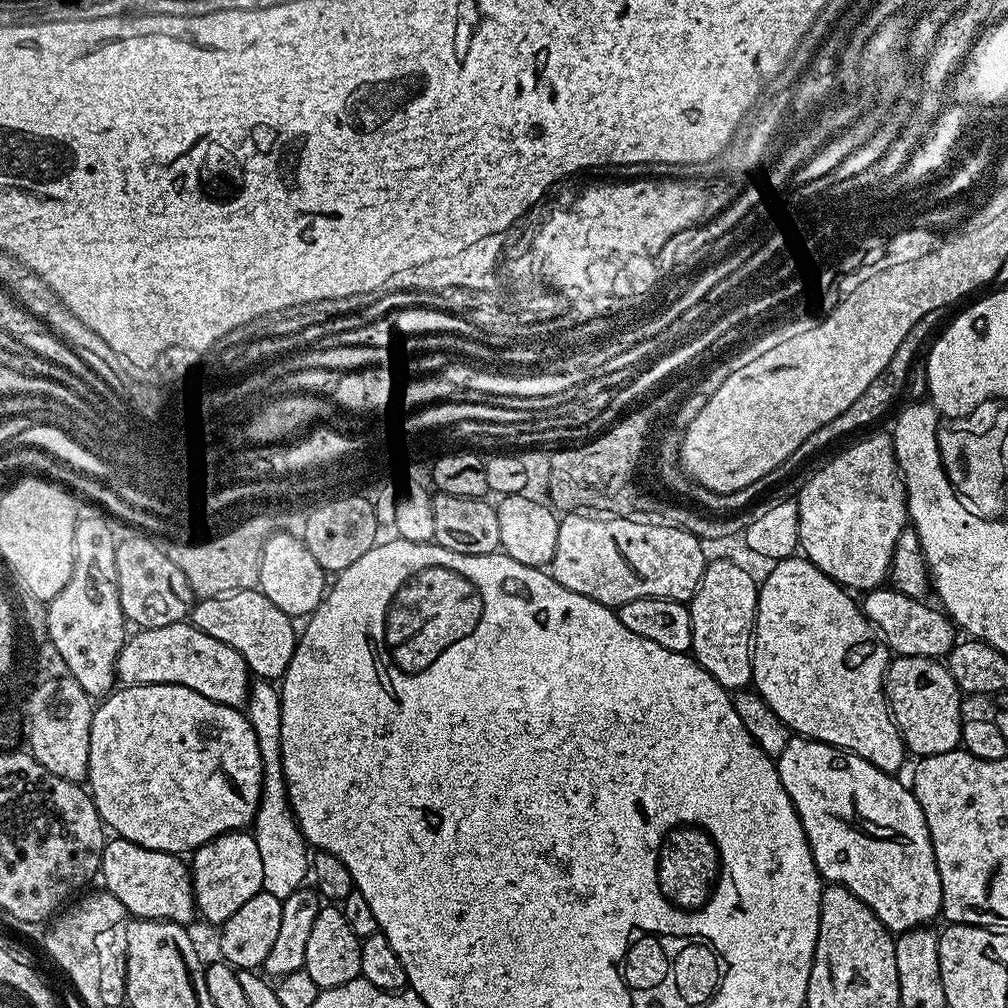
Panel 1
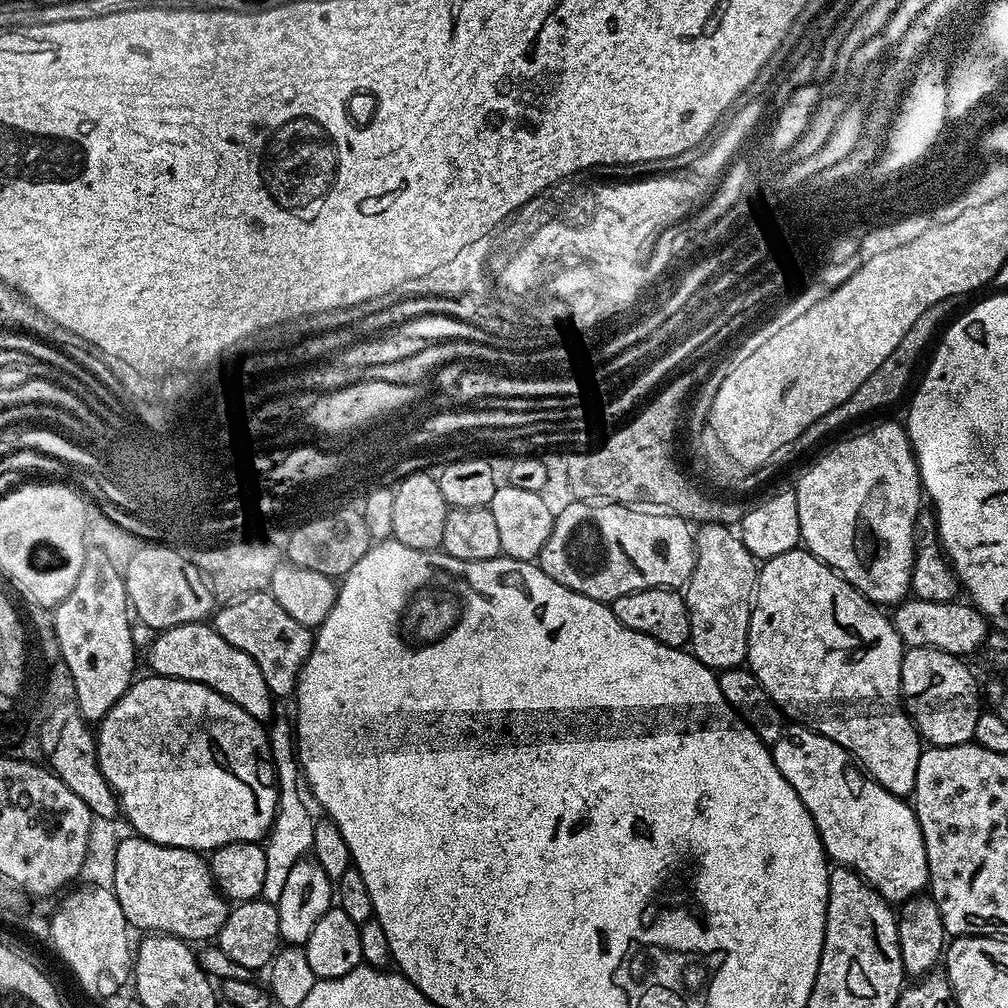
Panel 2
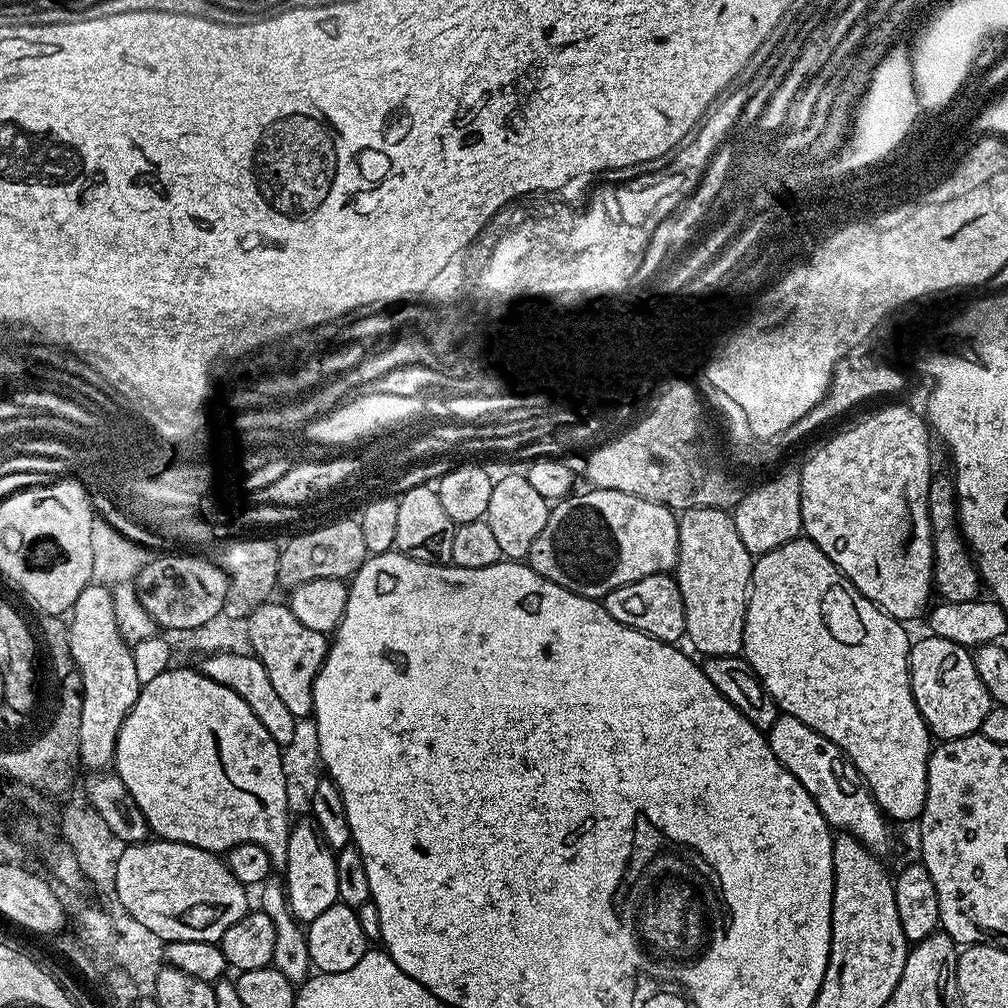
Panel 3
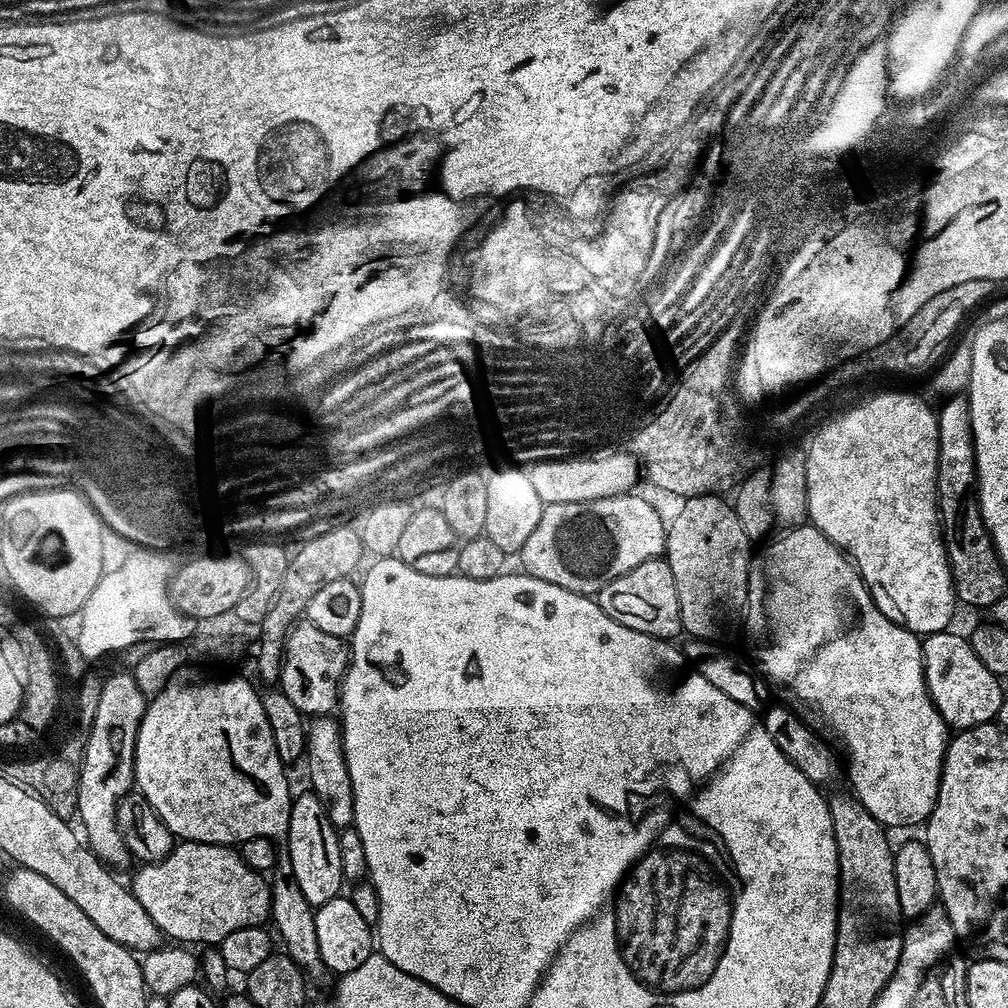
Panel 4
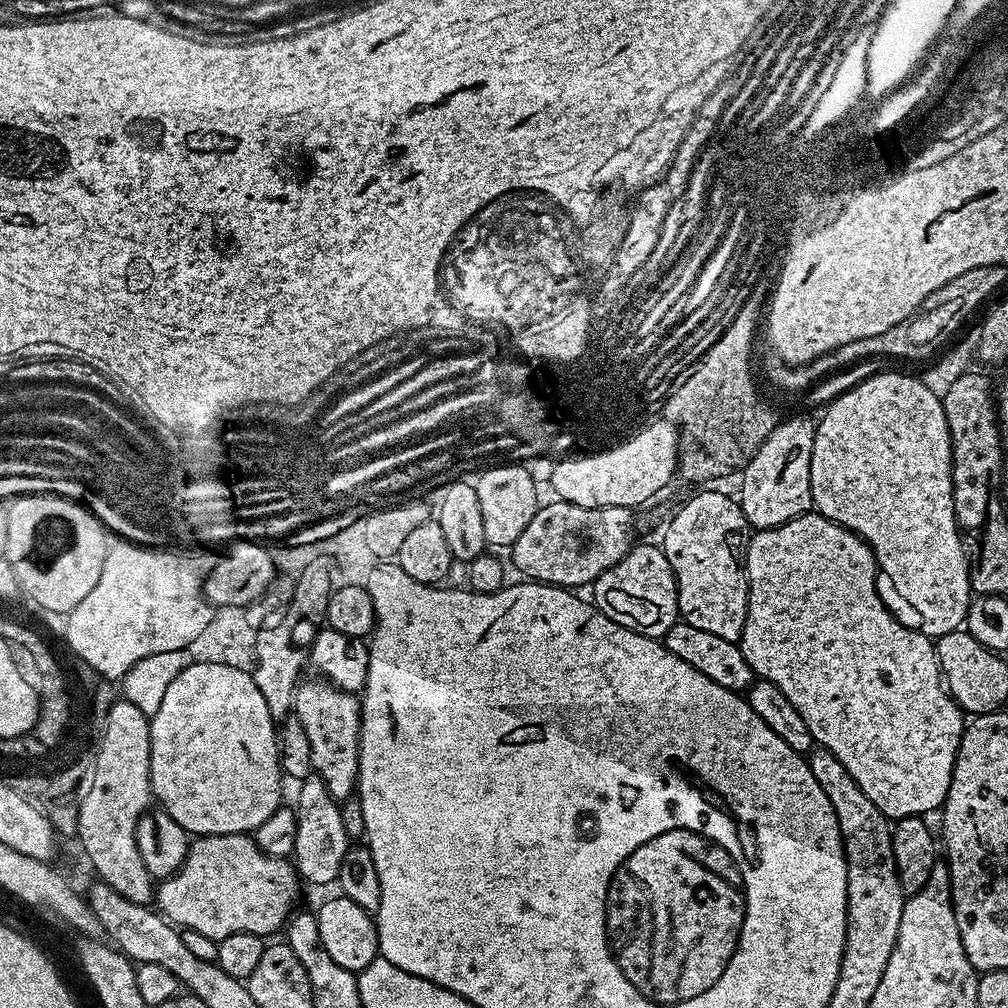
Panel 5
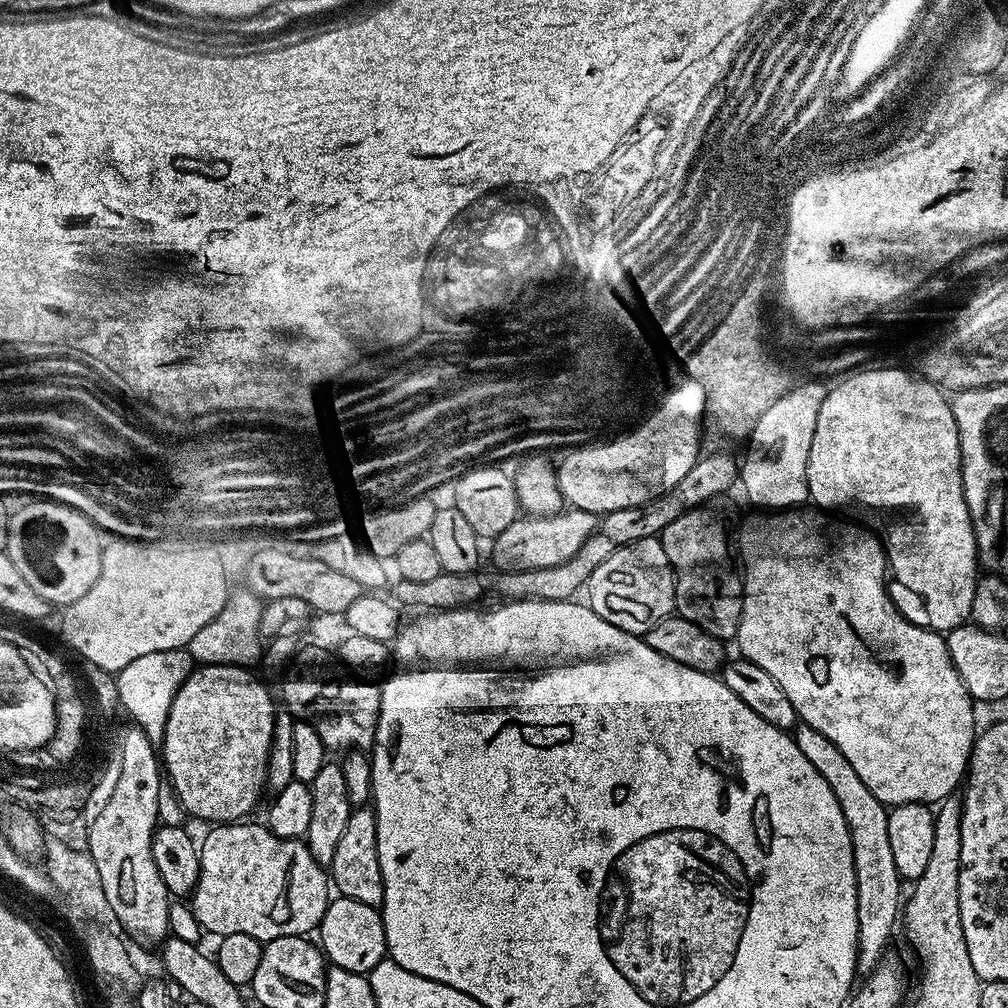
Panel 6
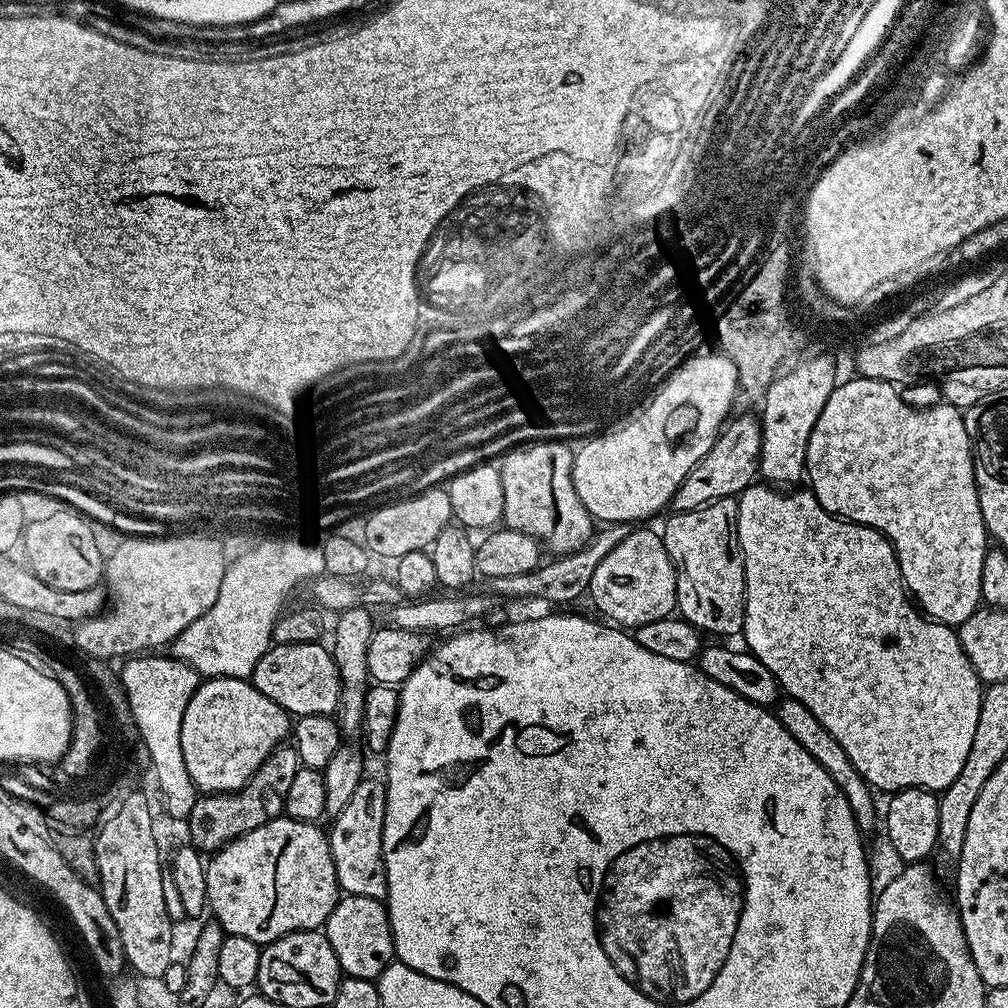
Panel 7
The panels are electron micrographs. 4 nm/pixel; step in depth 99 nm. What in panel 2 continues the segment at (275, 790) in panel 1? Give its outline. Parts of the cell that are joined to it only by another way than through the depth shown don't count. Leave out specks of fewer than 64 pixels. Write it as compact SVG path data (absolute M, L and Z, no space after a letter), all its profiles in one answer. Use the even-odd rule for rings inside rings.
M277 715L271 721L268 741L272 747L271 761L276 767L276 787L280 797L276 803L274 822L262 844L266 854L266 878L262 882L262 890L260 891L260 896L274 905L282 898L282 886L286 886L286 877L290 875L290 870L294 870L294 866L299 860L305 859L311 853L314 830L316 829L316 820L314 815L312 816L311 810L308 809L309 801L307 799L304 801L300 797L302 773L298 767L294 728L289 717L287 720L286 717L279 716Z

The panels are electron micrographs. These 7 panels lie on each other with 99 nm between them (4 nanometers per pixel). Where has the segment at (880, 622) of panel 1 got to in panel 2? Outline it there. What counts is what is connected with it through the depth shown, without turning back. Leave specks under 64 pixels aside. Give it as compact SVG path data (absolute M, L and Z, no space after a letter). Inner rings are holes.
M905 598L895 605L890 619L900 635L900 641L908 648L933 648L961 658L968 655L987 638L990 633L988 619L968 602L926 602Z

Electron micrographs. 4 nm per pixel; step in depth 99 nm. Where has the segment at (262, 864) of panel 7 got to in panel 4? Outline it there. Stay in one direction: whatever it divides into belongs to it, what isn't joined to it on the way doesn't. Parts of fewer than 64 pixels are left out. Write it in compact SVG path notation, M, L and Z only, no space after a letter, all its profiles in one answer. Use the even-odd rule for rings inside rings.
M193 840L177 843L166 858L152 864L140 864L132 876L130 889L146 913L169 941L183 942L188 946L218 946L226 934L246 926L263 925L272 911L272 890L269 881L240 857L235 847L226 844L199 844Z

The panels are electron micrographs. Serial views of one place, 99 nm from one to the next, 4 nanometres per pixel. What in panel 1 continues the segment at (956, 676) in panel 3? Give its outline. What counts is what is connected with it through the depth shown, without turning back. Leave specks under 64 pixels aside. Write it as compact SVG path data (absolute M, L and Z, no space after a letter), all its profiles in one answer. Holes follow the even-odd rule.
M896 656L884 675L884 691L904 747L913 757L957 751L960 744L962 693L947 663L930 656Z

